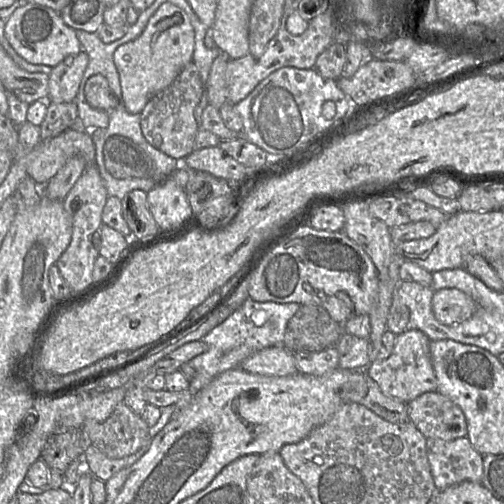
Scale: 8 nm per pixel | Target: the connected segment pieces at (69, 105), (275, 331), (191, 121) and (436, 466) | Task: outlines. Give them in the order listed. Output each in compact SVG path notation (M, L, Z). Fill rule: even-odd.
M47 101L45 118L40 125L41 141L52 139L70 129L78 119L75 102L54 103Z
M248 298L239 309L202 339L208 345L208 350L187 363L195 368L198 375L207 378L208 385L221 373L239 367L253 354L282 345L288 322L300 306L298 303L257 302Z
M192 61L183 68L171 85L151 98L140 113L140 125L145 139L166 155L184 160L194 151L194 142L199 131L194 112L201 95L199 71Z
M467 436L451 441L426 438L426 450L437 491L443 491L450 486L464 481L482 483L483 455L475 450Z

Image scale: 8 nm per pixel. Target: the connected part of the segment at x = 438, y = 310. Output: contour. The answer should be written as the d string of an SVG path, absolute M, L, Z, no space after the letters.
M456 288L434 291L432 312L444 325L460 324L472 317L477 309L474 300Z

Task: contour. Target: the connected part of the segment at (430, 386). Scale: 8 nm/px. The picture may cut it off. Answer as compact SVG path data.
M409 330L396 337L391 355L380 361L372 361L364 369L381 392L400 402L408 403L426 392L436 392L437 380L430 357L430 339L419 330Z

